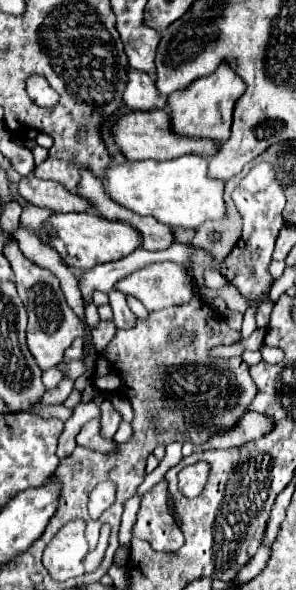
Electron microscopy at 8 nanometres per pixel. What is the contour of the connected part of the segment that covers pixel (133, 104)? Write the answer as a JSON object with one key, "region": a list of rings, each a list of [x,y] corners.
{"region":[[[128,67],[128,85],[124,91],[124,103],[134,111],[148,111],[154,107],[164,109],[166,97],[162,97],[156,91],[152,77]]]}

